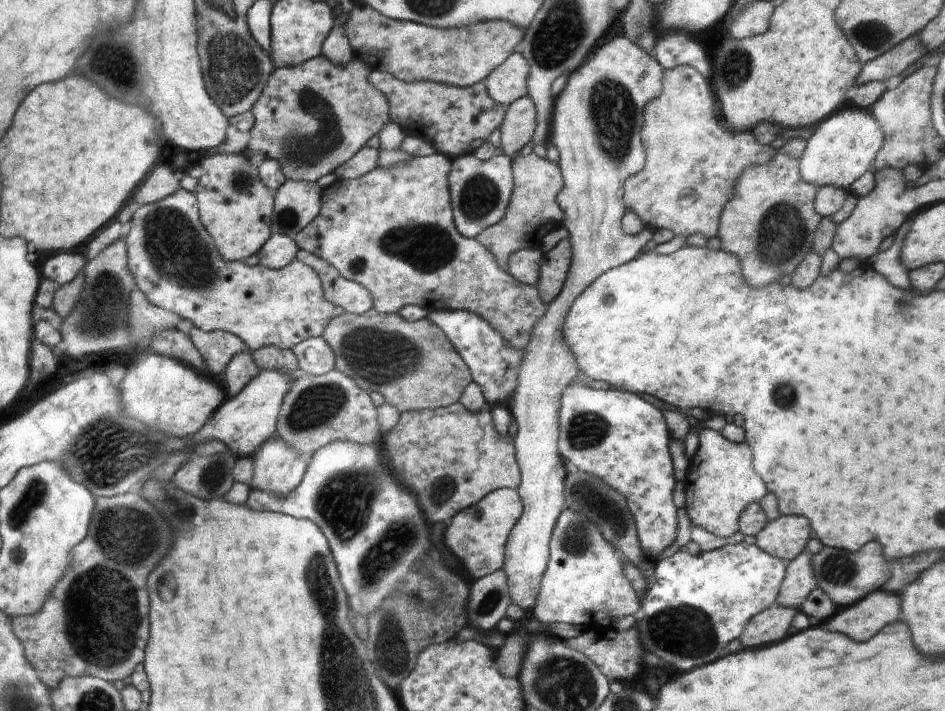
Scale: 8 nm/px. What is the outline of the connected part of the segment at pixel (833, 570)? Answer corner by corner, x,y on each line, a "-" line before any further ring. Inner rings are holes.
878,542
868,544
868,548
860,548
860,552
824,547
815,555
810,554
810,557
817,587
821,588
838,608
850,607
858,603
874,591
880,590
891,577
891,561
882,554

